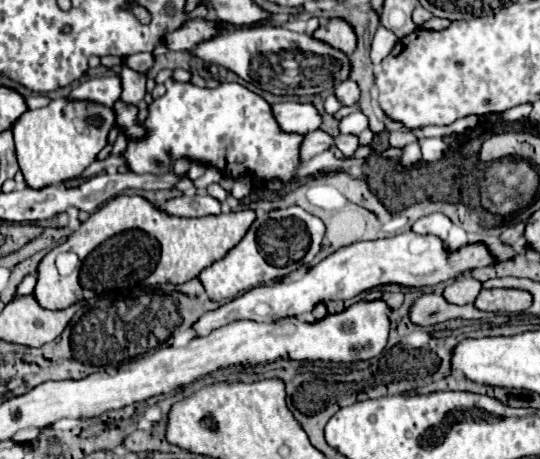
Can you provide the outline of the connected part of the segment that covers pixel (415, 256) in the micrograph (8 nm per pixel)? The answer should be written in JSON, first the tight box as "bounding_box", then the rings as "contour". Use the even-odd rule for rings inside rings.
{"bounding_box":[194,230,494,336],"contour":[[[412,230],[392,238],[382,238],[372,242],[354,242],[330,254],[316,266],[312,266],[308,274],[300,280],[294,280],[294,282],[282,280],[268,286],[256,286],[244,296],[234,298],[232,302],[212,312],[206,312],[194,324],[194,330],[198,332],[198,336],[208,336],[208,332],[228,326],[236,320],[276,322],[288,316],[302,316],[304,312],[310,312],[320,302],[326,304],[330,300],[348,300],[358,296],[360,292],[366,292],[384,284],[400,284],[406,288],[436,286],[440,282],[452,280],[456,274],[462,274],[474,268],[484,268],[492,262],[494,258],[488,256],[488,250],[484,244],[470,244],[456,250],[454,254],[448,254],[446,246],[440,242],[438,236],[422,236]]]}

